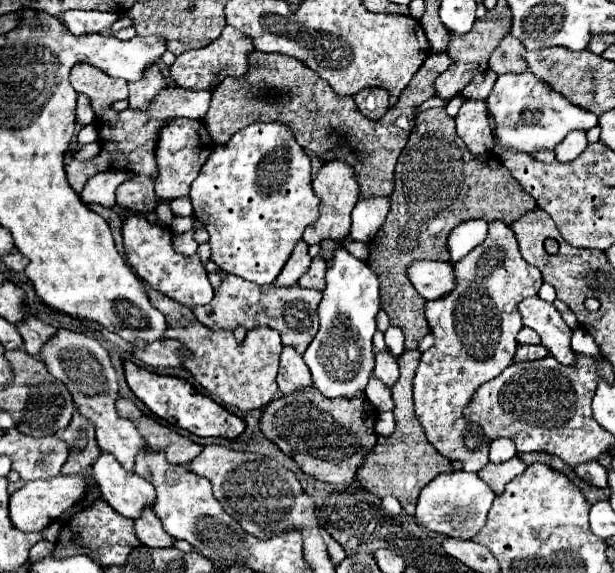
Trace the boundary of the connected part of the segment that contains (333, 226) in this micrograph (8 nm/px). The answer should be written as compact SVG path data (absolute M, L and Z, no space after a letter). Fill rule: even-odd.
M342 160L324 162L314 178L314 190L316 190L316 194L320 194L320 218L306 228L304 240L308 244L318 244L328 238L336 240L336 242L346 240L350 236L350 212L356 206L358 196L360 196L356 170Z

